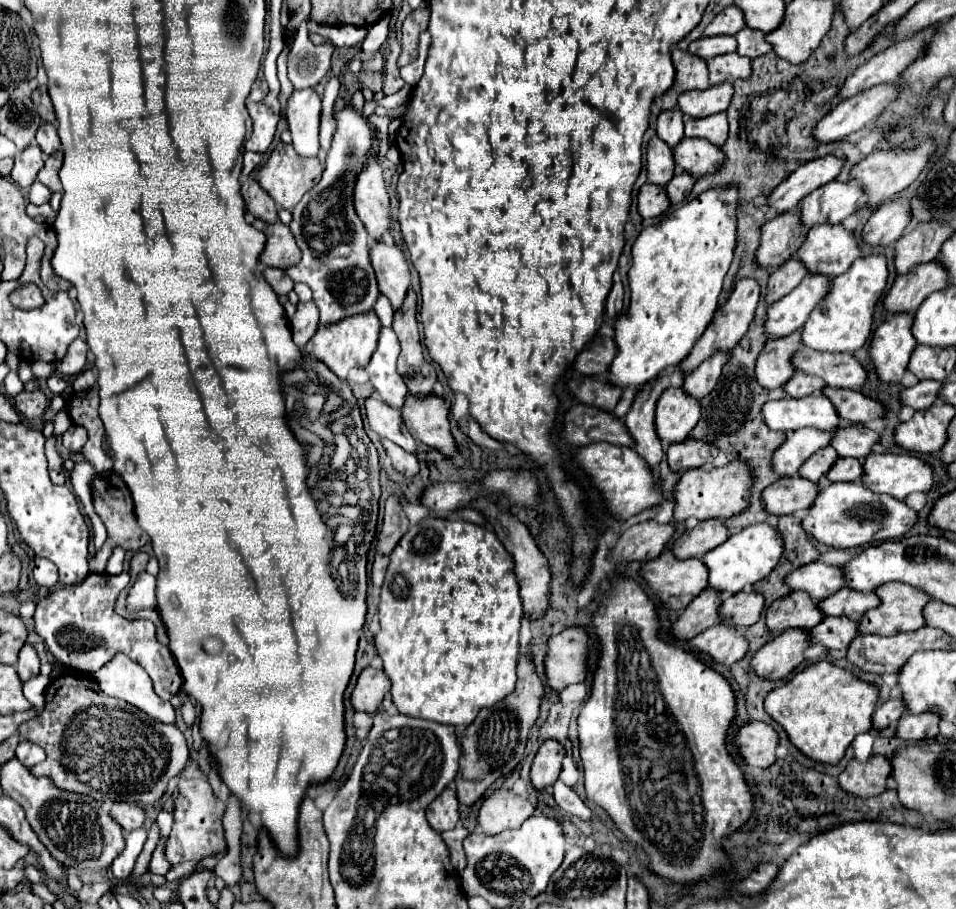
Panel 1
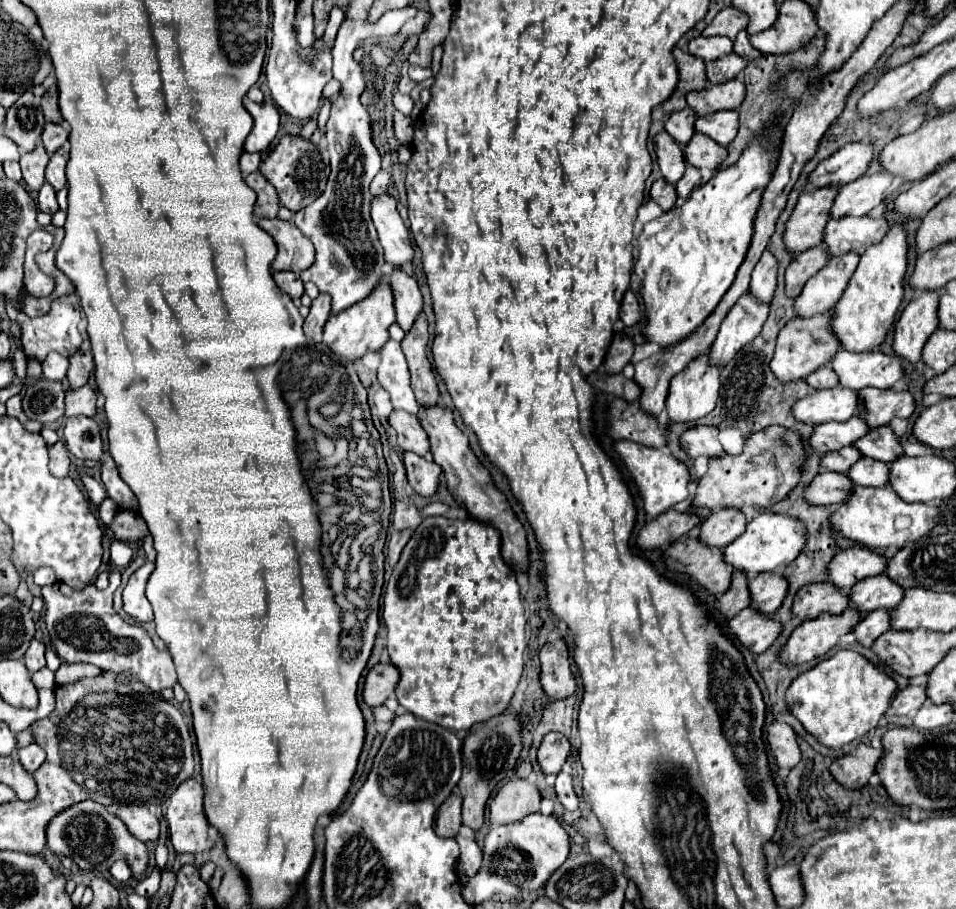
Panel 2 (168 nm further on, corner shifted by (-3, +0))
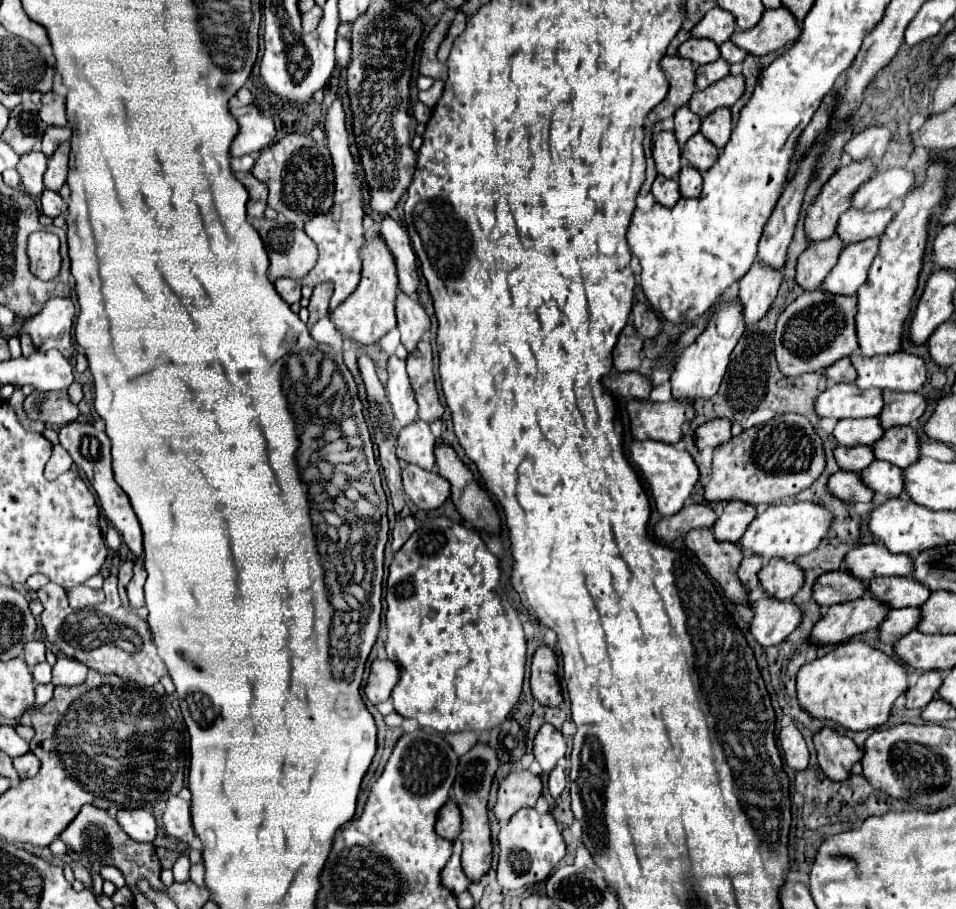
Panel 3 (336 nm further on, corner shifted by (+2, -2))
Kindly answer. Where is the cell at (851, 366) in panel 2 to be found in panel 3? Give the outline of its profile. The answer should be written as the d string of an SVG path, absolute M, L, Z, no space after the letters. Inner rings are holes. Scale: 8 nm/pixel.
M903 351L877 357L851 355L849 359L857 371L855 385L859 389L877 387L891 391L917 391L927 379L923 359Z

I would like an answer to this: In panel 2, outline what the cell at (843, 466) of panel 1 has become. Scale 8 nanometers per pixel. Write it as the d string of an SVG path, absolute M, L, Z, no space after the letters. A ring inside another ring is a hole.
M862 457L862 461L852 465L848 477L860 487L884 487L890 481L890 467L882 461Z

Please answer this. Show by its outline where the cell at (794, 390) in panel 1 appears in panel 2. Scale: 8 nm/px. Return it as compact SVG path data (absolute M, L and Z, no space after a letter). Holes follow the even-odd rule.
M824 365L822 369L816 369L814 373L810 373L810 377L806 377L806 381L814 389L830 389L830 387L836 387L840 383L838 375L834 373L834 369L830 365Z

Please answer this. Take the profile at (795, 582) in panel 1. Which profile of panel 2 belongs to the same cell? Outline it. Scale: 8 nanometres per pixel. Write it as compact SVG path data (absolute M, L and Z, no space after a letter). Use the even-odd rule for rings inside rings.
M850 547L838 551L830 563L828 581L836 583L842 591L850 591L854 583L864 577L880 575L886 571L886 557L866 547Z

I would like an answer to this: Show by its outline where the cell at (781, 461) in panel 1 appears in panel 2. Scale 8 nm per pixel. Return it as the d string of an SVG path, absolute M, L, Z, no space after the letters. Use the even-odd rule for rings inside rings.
M854 415L852 419L848 419L846 423L838 423L838 421L828 421L816 427L814 435L810 437L810 445L820 453L828 453L834 449L842 449L846 445L854 445L854 441L858 441L860 437L864 437L870 431L870 427L866 425L866 421L858 415Z

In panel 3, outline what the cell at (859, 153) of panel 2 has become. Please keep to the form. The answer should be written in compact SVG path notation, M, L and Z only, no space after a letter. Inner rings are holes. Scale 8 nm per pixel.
M869 127L865 131L861 131L859 135L855 135L847 145L845 145L845 153L851 159L877 159L877 163L881 161L887 143L889 143L889 127Z

